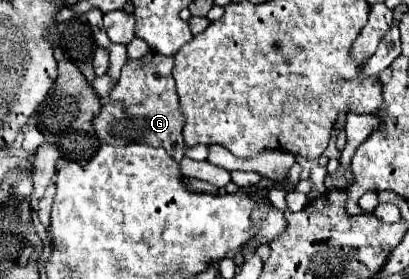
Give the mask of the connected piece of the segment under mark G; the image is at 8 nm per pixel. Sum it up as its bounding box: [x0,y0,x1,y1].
[94,53,184,161]

